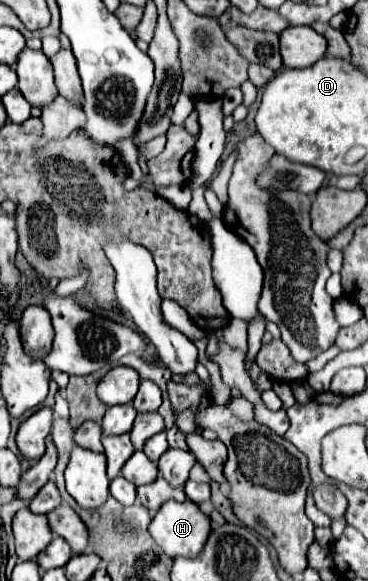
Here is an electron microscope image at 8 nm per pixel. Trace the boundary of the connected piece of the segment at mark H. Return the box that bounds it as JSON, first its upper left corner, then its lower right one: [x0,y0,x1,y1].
[149,500,211,558]

